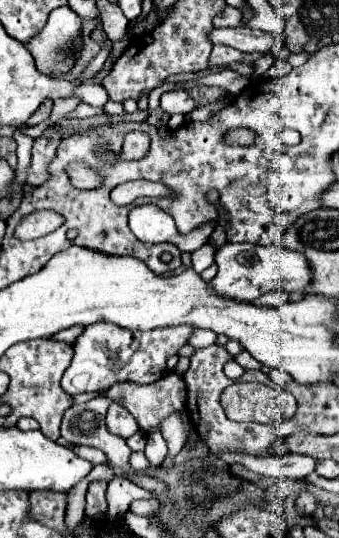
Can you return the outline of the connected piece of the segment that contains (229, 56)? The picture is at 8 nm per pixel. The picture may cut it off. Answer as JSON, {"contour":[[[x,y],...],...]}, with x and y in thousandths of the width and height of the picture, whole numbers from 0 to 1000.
{"contour":[[[631,84],[619,99],[619,125],[649,125],[649,121],[684,121],[690,113],[737,113],[749,117],[767,106],[767,99],[714,99],[696,91],[678,91],[667,84]]]}

